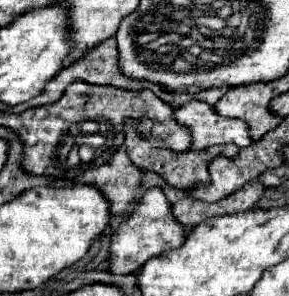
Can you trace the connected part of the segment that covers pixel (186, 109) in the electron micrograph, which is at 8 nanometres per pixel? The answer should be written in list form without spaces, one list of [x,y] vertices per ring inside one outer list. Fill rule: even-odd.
[[[203,101],[185,103],[175,111],[175,119],[189,129],[193,151],[223,143],[233,143],[237,147],[247,147],[249,143],[253,143],[249,137],[249,127],[243,121],[225,119]]]

